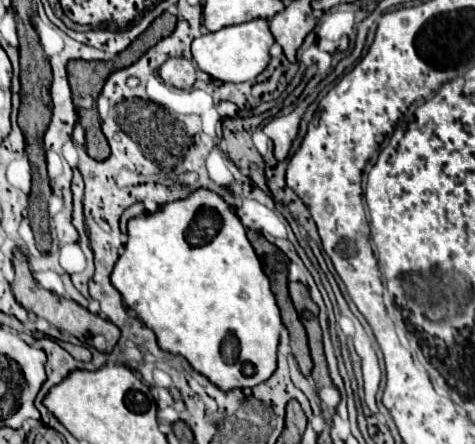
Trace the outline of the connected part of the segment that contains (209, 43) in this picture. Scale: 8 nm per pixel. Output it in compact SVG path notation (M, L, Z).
M250 20L244 24L228 26L218 32L208 32L192 42L192 56L198 68L210 74L214 80L222 82L246 82L254 80L270 62L268 48L272 46L274 38L268 30L266 20Z

